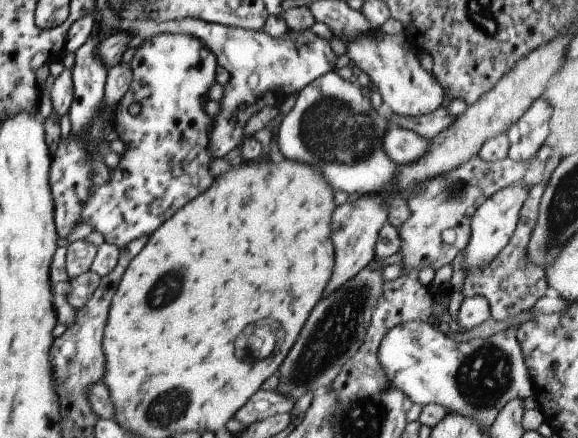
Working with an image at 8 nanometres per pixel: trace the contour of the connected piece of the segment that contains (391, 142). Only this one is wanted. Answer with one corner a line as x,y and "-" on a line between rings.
398,127
387,130
383,140
384,152
398,166
412,164
422,157
429,149
429,141
420,138
414,131

